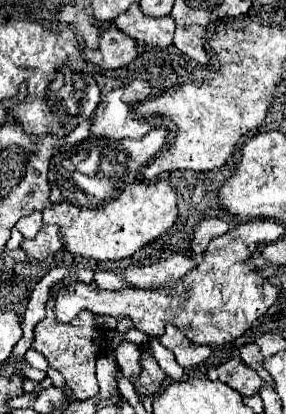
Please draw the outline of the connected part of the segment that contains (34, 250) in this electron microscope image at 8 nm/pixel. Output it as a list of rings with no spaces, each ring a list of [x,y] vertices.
[[[43,226],[37,238],[23,240],[21,248],[31,256],[31,259],[41,261],[41,258],[47,258],[53,254],[53,250],[63,250],[63,242],[59,238],[59,226]]]

